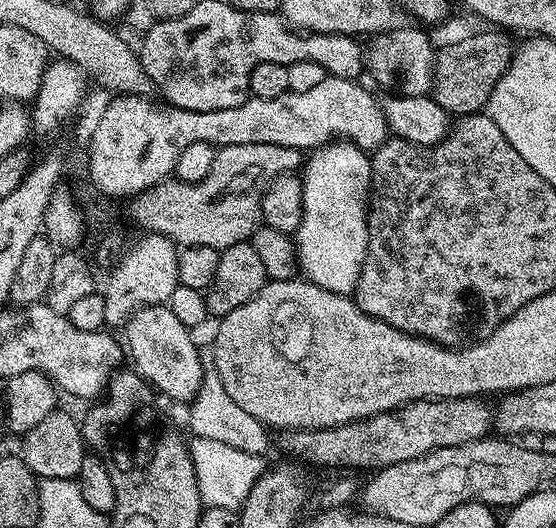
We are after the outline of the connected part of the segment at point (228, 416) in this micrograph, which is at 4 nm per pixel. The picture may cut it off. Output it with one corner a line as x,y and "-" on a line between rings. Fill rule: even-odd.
206,348
201,351
202,356
202,382
197,396
189,403
188,424
194,436
209,438
227,444
236,450
242,450
246,454
263,457
268,446
268,430
262,422
245,412
244,408
236,404
221,383
219,374
215,370
215,358
213,349

